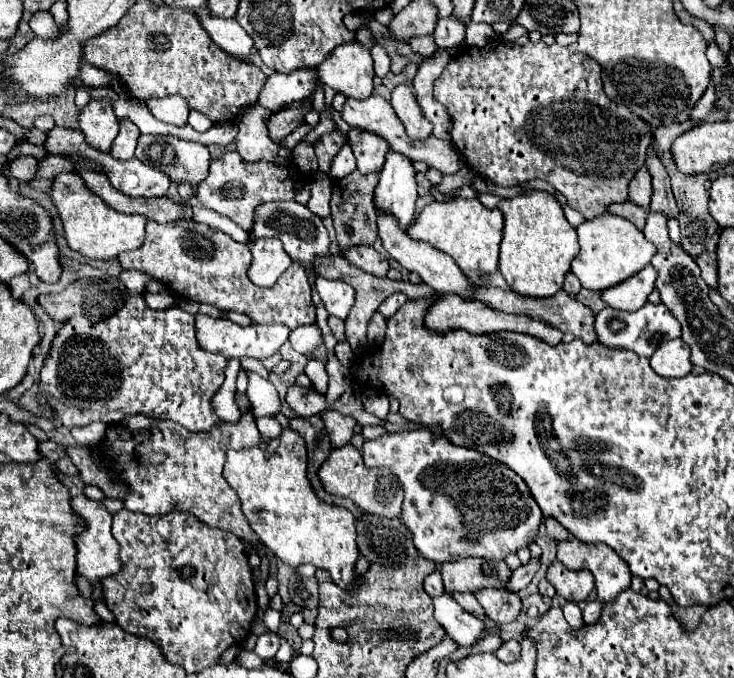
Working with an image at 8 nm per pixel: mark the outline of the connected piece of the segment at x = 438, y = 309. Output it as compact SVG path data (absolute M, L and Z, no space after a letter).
M443 295L439 299L433 301L433 305L427 307L427 315L423 319L423 325L431 331L451 331L451 329L463 329L469 331L473 335L487 335L487 333L499 333L499 331L517 331L517 333L527 333L533 337L543 339L549 345L557 345L563 339L563 333L557 327L551 327L547 323L529 319L525 315L513 315L513 313L505 313L499 309L493 309L481 301L465 301L459 299L457 295Z

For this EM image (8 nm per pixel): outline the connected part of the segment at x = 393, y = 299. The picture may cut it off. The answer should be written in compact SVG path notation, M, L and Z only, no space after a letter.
M393 293L393 295L389 295L381 305L379 305L379 313L385 317L385 319L389 319L389 317L393 317L395 313L397 313L397 309L405 303L407 299L405 299L405 295L401 295L401 293Z

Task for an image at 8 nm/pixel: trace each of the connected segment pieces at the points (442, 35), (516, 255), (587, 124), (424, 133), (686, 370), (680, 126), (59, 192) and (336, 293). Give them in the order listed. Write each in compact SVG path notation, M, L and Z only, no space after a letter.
M453 17L439 19L433 37L435 37L435 45L441 49L455 47L465 39L465 25L457 23L457 19L453 19Z
M529 191L511 201L501 201L499 209L505 217L499 271L507 285L523 297L553 297L561 291L569 265L579 251L575 229L567 223L561 205L545 191Z
M491 39L485 47L465 47L459 55L455 55L443 69L443 73L435 79L433 83L433 95L437 101L441 101L451 119L453 119L453 143L457 147L457 151L461 153L461 157L467 161L467 165L483 179L493 181L495 185L503 185L503 187L513 187L513 185L521 185L533 179L543 179L549 185L553 185L561 195L565 195L569 207L573 207L575 211L579 211L585 219L595 219L599 215L603 215L607 211L607 205L611 203L623 203L627 201L627 185L633 179L633 175L643 167L645 159L647 159L647 151L651 147L651 129L649 125L633 115L633 111L629 111L625 105L613 103L605 91L603 91L603 83L601 83L601 65L583 55L583 53L575 53L569 47L563 45L545 45L543 41L539 43L527 43L523 47L515 45L515 43L505 43L499 39Z
M407 85L395 87L395 91L391 95L391 105L393 105L397 117L403 121L407 135L413 141L425 141L427 137L431 137L433 125L425 119L415 95L411 93L411 89Z
M681 339L663 343L649 359L651 369L661 377L685 377L691 373L689 347Z
M689 119L689 121L685 121L685 123L673 123L673 125L663 125L663 127L659 127L657 131L655 131L655 143L657 143L657 147L659 147L659 151L665 151L665 149L669 149L671 147L671 143L673 143L673 139L679 135L679 133L683 133L685 129L691 129L693 125L697 125L699 123L699 119Z
M59 173L51 187L51 199L61 213L65 237L71 249L83 253L89 259L115 259L123 251L131 251L141 247L145 239L145 223L143 215L127 215L109 207L101 197L97 197L85 181L77 173Z
M317 277L315 281L317 293L327 309L329 315L335 315L339 319L345 319L355 303L355 291L351 285L341 281L331 281L325 277Z

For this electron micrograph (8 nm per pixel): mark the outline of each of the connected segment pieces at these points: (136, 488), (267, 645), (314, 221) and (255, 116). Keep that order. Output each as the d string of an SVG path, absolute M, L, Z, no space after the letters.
M247 411L241 419L233 423L221 423L219 427L207 433L193 433L173 421L155 421L149 429L133 431L123 423L113 423L106 429L104 439L95 446L95 451L102 457L109 457L115 462L115 473L127 487L127 509L139 511L145 515L165 515L165 511L189 511L203 523L211 527L221 527L239 535L247 541L255 553L261 557L259 565L259 585L257 585L257 603L261 609L267 609L269 595L265 591L265 579L269 577L269 557L263 543L259 543L257 533L251 531L245 521L239 499L235 491L223 477L223 461L229 449L247 449L257 447L259 431L253 415Z
M263 633L263 635L257 637L257 643L255 643L253 651L261 659L273 659L277 649L279 649L279 637L275 633Z
M285 201L285 203L263 203L257 207L257 219L253 225L253 237L279 237L283 241L285 251L291 255L291 259L299 261L307 269L315 269L317 257L329 255L331 239L327 235L327 229L323 221L309 211L309 207L297 203L297 201Z
M252 105L245 111L241 111L237 125L237 151L245 161L275 161L275 163L289 163L291 151L273 151L273 141L267 133L267 121L273 115L273 111L264 107Z

